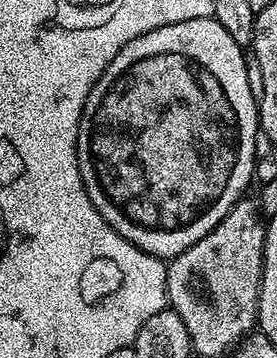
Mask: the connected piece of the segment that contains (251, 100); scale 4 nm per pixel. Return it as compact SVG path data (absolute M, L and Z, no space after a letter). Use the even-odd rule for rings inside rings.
M214 18L210 19L194 19L193 21L177 21L177 25L165 25L153 29L149 33L145 33L141 37L137 37L133 41L129 41L117 53L117 57L113 57L113 61L109 61L109 65L101 73L101 77L91 87L83 112L81 113L81 121L77 129L77 165L81 169L81 181L85 185L85 193L89 197L89 201L97 209L97 213L101 213L101 217L105 217L105 221L113 229L117 229L117 233L121 233L121 237L125 237L125 241L129 241L133 245L140 247L145 253L156 255L161 260L170 261L176 255L180 255L185 249L189 249L197 241L201 241L201 237L205 237L205 233L209 233L217 224L225 217L225 213L229 213L229 209L233 209L233 205L238 199L244 198L247 186L251 183L251 174L255 171L255 134L260 134L259 126L259 108L257 106L257 95L253 90L251 92L251 83L253 87L253 79L247 76L247 63L249 67L249 59L245 56L244 48L239 47L237 41L233 41L233 37L229 35L228 30L219 24Z

